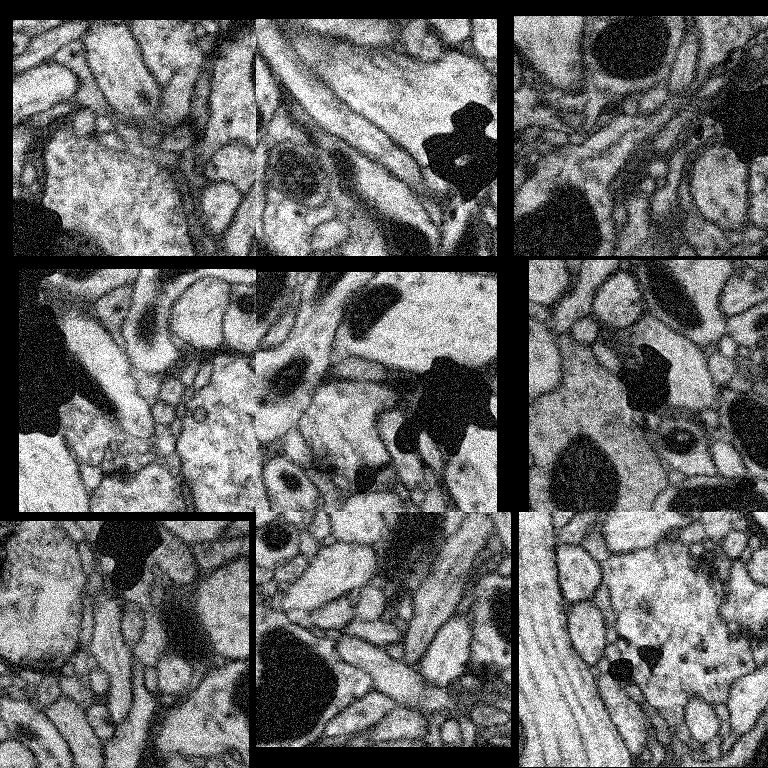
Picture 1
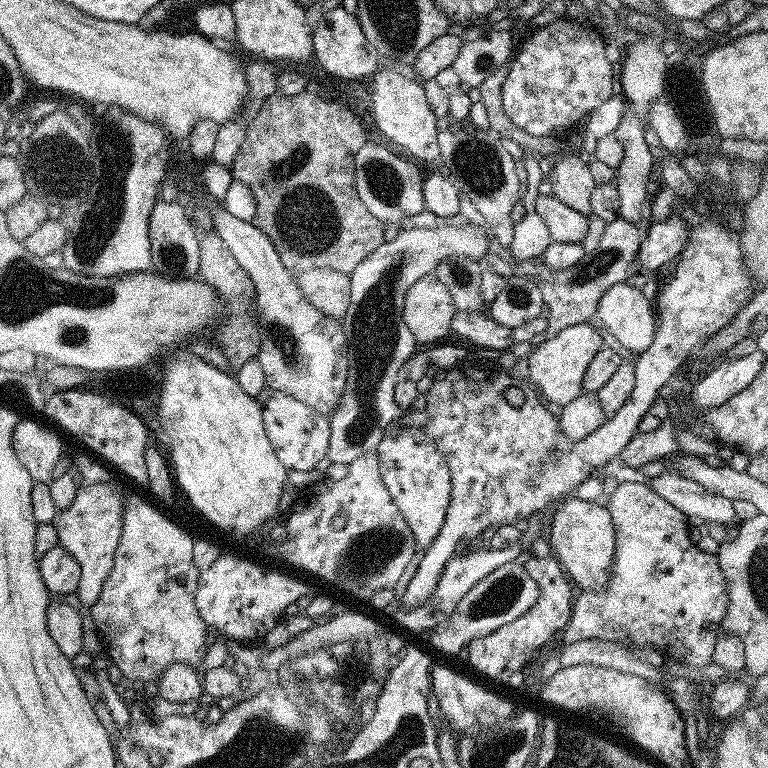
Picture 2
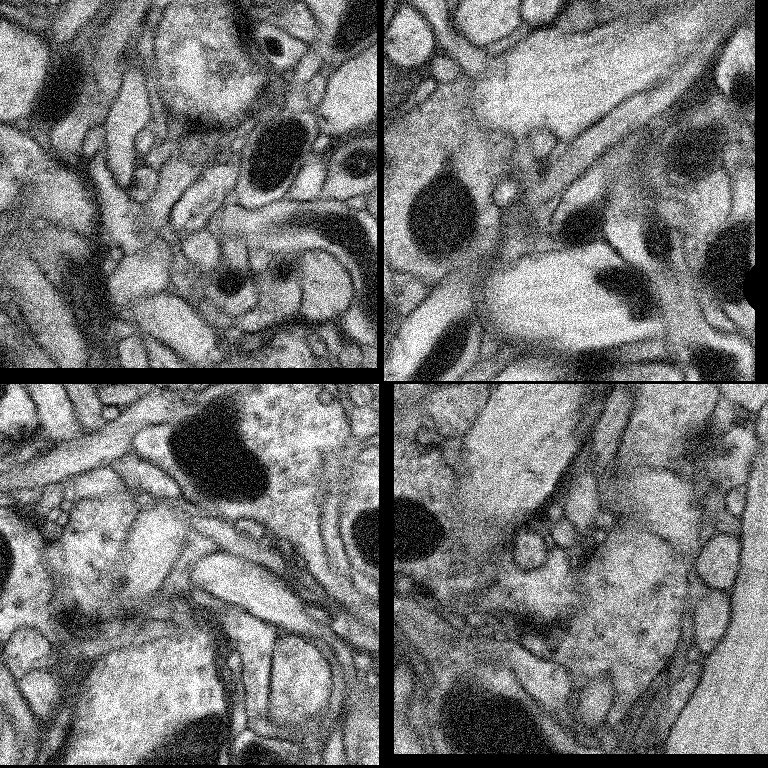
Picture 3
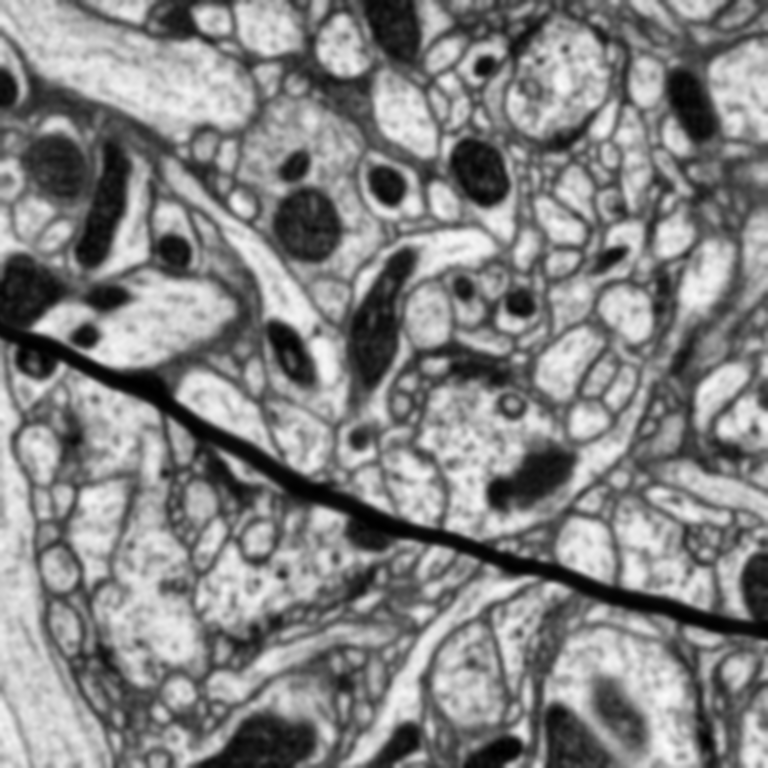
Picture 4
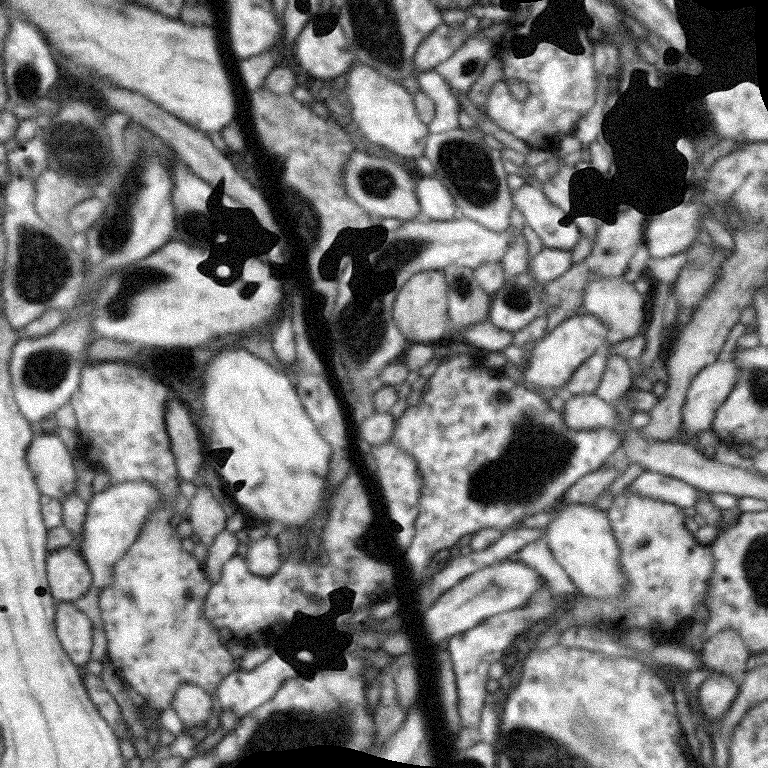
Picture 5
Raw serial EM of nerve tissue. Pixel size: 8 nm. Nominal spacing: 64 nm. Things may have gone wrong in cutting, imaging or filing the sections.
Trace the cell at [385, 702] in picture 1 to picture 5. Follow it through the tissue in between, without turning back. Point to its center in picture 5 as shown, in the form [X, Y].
[588, 488]

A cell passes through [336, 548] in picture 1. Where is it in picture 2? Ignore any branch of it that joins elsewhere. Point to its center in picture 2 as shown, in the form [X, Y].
[557, 367]

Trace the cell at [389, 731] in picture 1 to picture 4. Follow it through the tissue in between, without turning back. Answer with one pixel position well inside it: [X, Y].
[687, 509]

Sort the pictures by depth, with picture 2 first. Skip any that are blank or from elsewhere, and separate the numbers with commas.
2, 4, 5, 3, 1

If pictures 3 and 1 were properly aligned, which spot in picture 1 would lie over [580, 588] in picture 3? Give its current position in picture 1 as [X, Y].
[716, 600]

